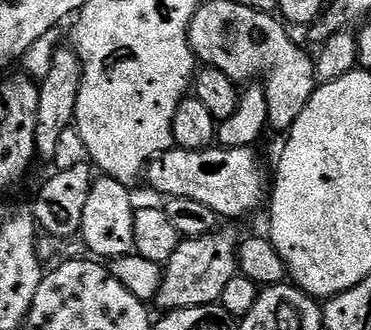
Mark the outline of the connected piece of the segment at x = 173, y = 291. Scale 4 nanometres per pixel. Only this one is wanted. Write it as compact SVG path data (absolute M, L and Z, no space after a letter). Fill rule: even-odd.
M223 229L197 239L181 238L178 249L174 249L174 257L163 264L164 283L154 300L155 306L160 306L161 312L167 313L219 304L230 277L238 273L238 248L241 242L241 236Z

